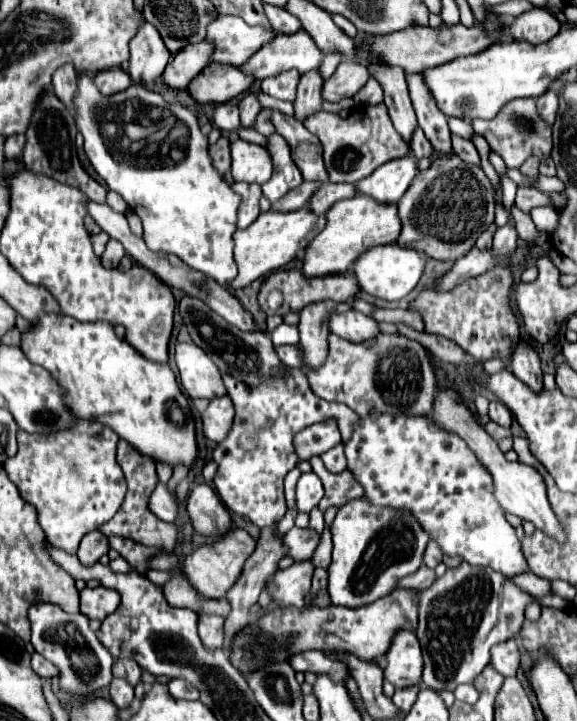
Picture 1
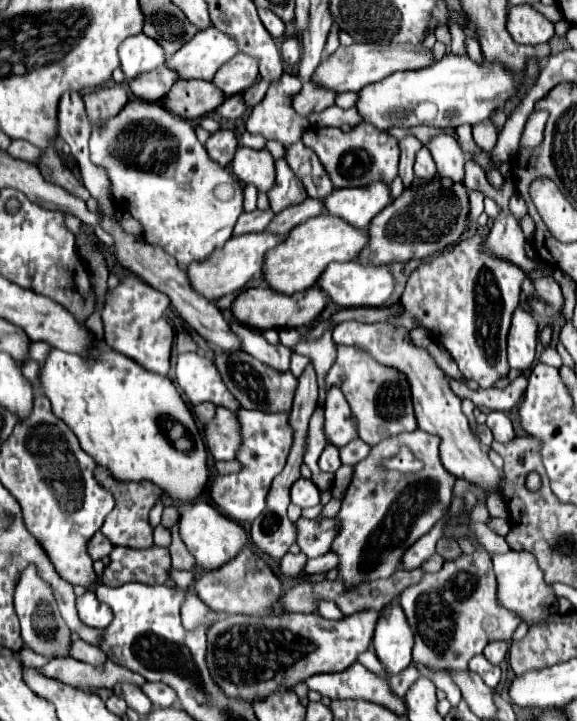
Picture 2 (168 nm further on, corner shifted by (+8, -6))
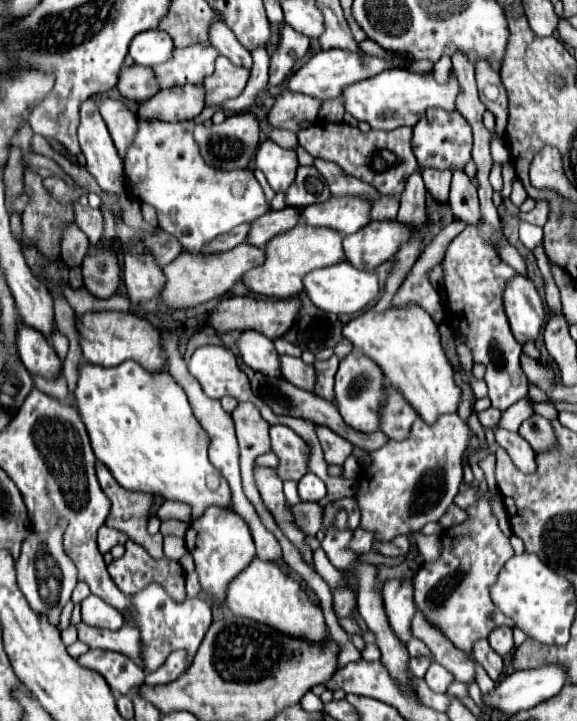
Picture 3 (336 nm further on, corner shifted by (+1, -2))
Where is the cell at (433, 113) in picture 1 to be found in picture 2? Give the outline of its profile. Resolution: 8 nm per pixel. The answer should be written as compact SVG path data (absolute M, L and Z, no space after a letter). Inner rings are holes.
M442 134L436 136L428 142L428 150L432 152L436 166L438 166L438 176L442 178L452 178L454 182L462 182L464 178L464 162L466 154L462 148L452 140L452 136Z

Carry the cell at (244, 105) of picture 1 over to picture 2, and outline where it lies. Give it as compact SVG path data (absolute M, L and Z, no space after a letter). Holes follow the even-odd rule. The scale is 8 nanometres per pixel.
M258 80L254 86L250 86L250 88L244 92L244 98L246 98L248 108L256 106L256 104L264 98L266 90L268 90L268 82L264 82L264 80Z

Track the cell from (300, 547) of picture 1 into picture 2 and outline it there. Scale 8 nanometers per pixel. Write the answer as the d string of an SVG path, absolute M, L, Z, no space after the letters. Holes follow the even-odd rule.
M300 518L296 526L298 546L308 558L316 558L330 552L330 546L336 538L336 518Z

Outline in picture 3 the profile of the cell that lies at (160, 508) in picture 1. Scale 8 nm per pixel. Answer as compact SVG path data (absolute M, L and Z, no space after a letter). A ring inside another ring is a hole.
M167 536L165 538L165 556L167 558L179 560L185 552L187 552L187 548L185 548L183 538L177 538L177 536Z

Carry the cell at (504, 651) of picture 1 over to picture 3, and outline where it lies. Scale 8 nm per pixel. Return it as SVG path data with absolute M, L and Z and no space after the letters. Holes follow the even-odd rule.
M501 626L497 630L493 630L489 634L489 644L491 648L499 654L499 656L505 656L507 652L513 650L513 630L507 628L507 626Z

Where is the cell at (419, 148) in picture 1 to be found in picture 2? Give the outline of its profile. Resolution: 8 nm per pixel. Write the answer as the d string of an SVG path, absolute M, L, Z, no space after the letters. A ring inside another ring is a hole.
M426 146L416 156L414 172L416 172L416 176L420 180L432 180L436 176L436 164L434 164L434 158L432 158L432 154L430 154L430 150Z

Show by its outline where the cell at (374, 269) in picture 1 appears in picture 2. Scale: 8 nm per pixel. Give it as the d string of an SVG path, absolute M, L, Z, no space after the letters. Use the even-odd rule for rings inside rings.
M356 260L350 262L332 262L324 270L324 274L316 280L316 286L328 294L328 298L340 308L358 308L358 306L384 306L384 302L392 296L394 278L388 266L360 264Z

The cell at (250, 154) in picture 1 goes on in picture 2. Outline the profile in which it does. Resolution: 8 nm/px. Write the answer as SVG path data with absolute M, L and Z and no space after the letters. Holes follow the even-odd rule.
M238 148L232 160L232 172L244 184L254 184L260 192L268 192L276 182L274 158L268 150Z

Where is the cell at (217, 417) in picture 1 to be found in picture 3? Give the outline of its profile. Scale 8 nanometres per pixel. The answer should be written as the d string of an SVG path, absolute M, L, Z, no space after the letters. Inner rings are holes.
M249 402L239 404L231 412L231 416L235 422L239 450L241 450L241 478L243 478L245 496L253 502L263 526L271 534L277 534L277 532L281 532L281 528L275 524L275 518L271 518L271 512L263 504L263 500L255 488L255 480L253 480L253 460L257 456L269 452L269 434L267 434L269 422L265 422L261 418L259 410Z

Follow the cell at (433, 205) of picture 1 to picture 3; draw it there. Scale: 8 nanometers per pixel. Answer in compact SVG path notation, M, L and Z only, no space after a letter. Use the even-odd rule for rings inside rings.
M373 220L359 232L345 236L345 256L359 270L375 270L379 264L391 260L403 242L411 238L411 230L399 220Z

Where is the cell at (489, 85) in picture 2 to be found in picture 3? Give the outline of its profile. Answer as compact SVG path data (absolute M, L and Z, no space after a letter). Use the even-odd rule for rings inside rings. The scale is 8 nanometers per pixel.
M393 68L379 74L377 78L367 78L367 82L349 86L343 92L343 98L345 98L345 110L355 120L365 120L375 130L395 130L399 126L415 126L429 108L443 108L447 112L455 112L459 94L461 84L453 68L445 84L435 80L433 70L421 74L411 72L409 68Z

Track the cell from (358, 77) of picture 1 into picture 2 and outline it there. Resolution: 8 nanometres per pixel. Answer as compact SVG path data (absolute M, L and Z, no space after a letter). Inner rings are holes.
M306 82L298 94L292 96L292 108L300 114L300 116L308 116L312 112L322 112L328 106L334 104L336 94L324 88L318 88L312 82Z

